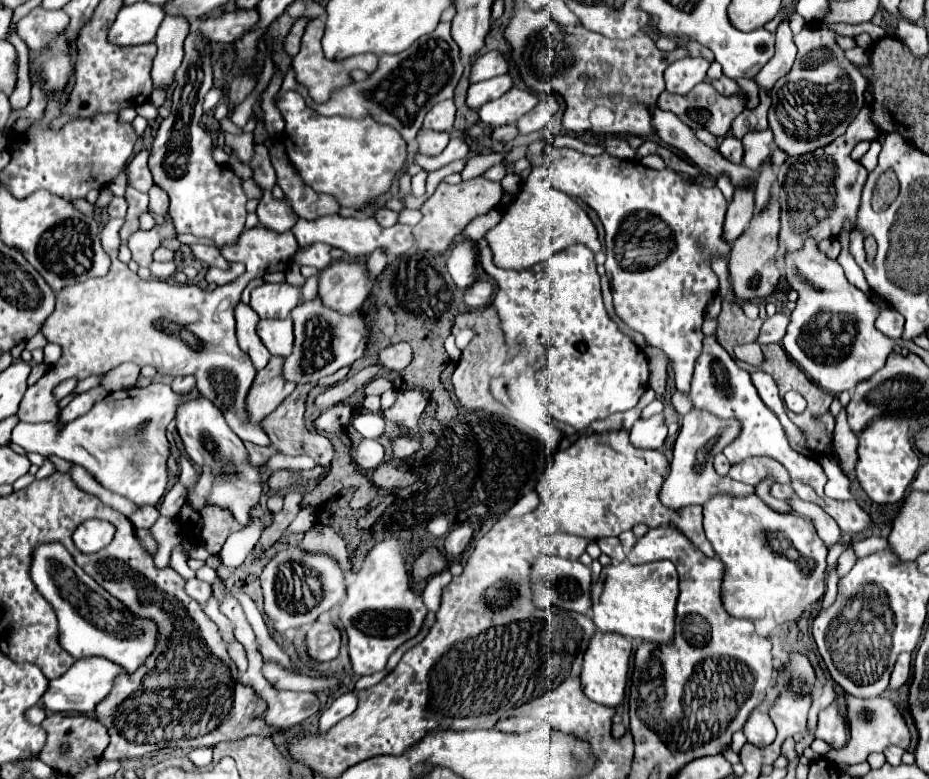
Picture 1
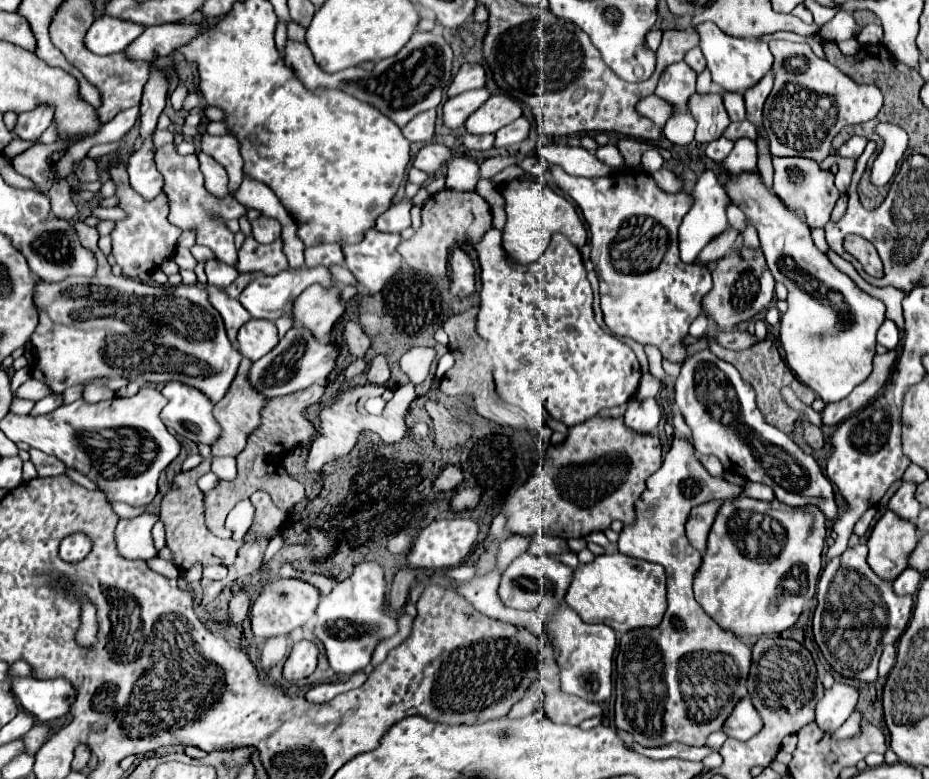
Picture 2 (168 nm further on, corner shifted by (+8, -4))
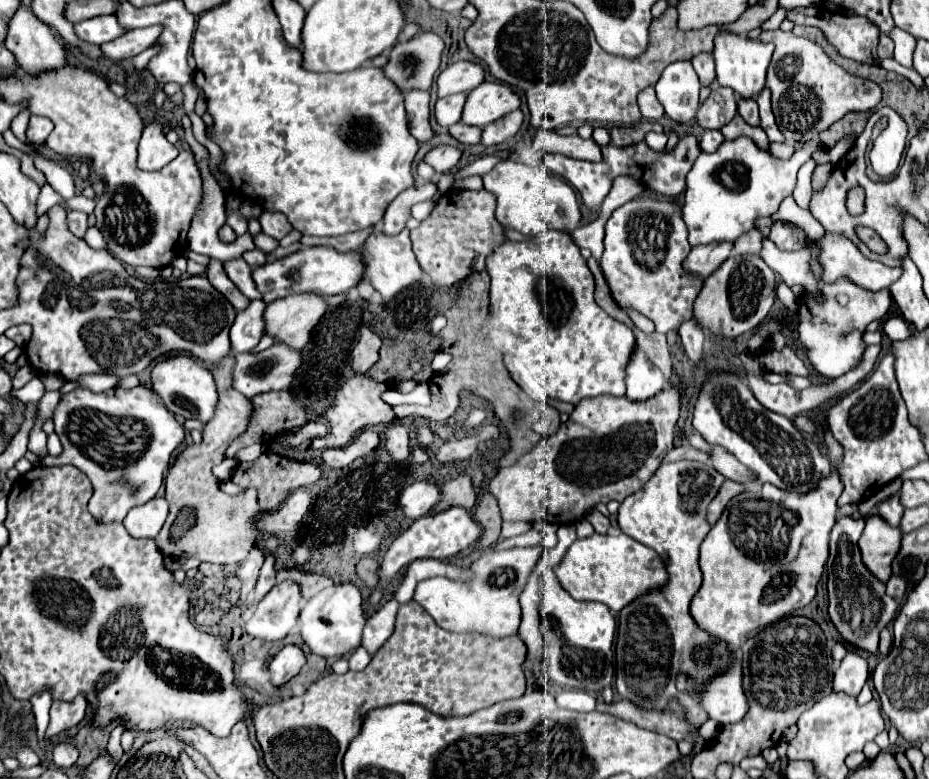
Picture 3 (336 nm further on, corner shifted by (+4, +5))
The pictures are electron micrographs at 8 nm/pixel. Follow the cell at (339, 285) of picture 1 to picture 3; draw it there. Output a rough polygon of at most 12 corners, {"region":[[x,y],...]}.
{"region":[[323,294],[267,306],[265,334],[301,350],[329,306]]}

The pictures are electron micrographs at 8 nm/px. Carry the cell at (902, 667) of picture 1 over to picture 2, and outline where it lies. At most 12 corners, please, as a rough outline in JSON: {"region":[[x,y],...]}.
{"region":[[885,645],[879,659],[879,677],[895,663],[895,645]]}

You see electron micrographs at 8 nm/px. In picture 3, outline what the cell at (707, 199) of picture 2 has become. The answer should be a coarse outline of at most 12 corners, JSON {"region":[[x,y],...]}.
{"region":[[745,136],[687,174],[689,244],[735,242],[775,214],[799,166]]}

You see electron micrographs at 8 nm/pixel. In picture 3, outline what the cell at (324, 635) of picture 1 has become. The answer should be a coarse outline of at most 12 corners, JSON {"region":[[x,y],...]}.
{"region":[[285,646],[269,664],[271,682],[283,686],[301,672],[301,646]]}

